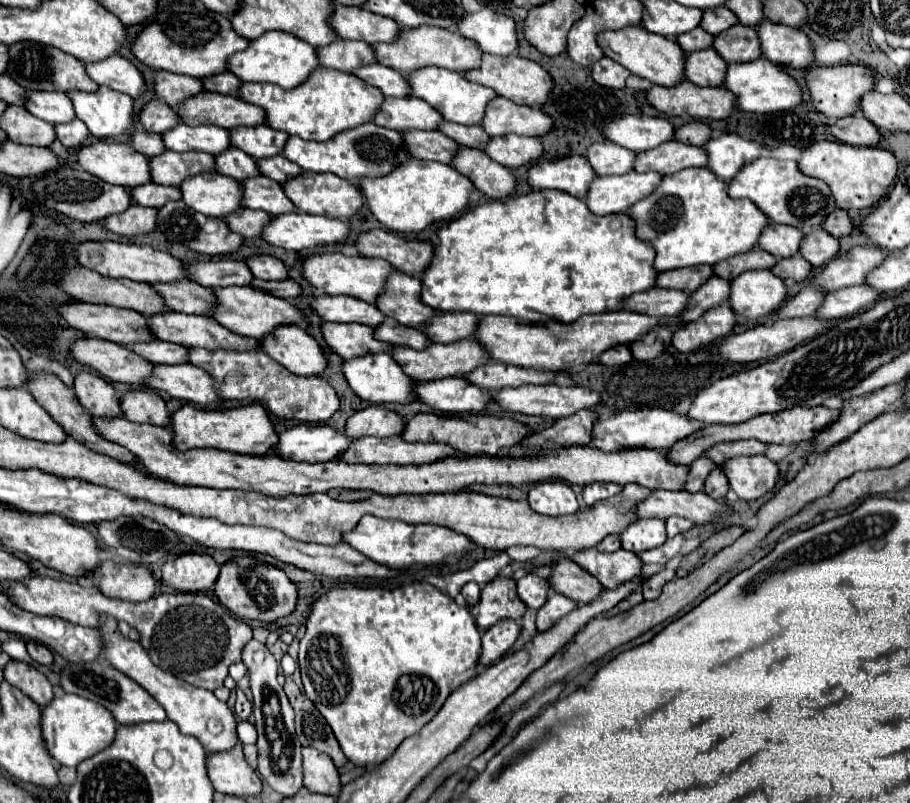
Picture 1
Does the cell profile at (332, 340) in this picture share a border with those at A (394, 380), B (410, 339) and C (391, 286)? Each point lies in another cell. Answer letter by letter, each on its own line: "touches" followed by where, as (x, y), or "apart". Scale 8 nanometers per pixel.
A: touches (367, 353)
B: touches (380, 340)
C: apart

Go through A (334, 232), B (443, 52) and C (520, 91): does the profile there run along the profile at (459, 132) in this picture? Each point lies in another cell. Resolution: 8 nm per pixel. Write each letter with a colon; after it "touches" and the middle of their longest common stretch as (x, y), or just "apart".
A: apart
B: apart
C: apart

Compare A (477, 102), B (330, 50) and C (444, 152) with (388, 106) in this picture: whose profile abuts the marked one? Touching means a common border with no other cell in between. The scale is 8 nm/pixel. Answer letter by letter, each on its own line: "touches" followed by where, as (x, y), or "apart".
A: touches (428, 105)
B: apart
C: touches (418, 128)

